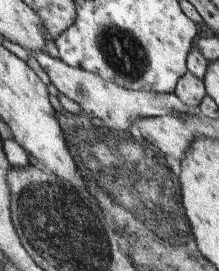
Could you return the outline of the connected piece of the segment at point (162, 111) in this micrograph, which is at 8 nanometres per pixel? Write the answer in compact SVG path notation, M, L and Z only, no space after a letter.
M46 51L30 52L30 54L36 57L59 93L76 101L86 116L102 119L104 127L113 129L113 131L128 131L137 117L172 116L180 119L185 114L200 113L199 107L187 106L175 92L163 94L146 90L129 90L114 82L107 82L104 78L84 71L82 68L70 67L66 65L66 62L50 56Z

